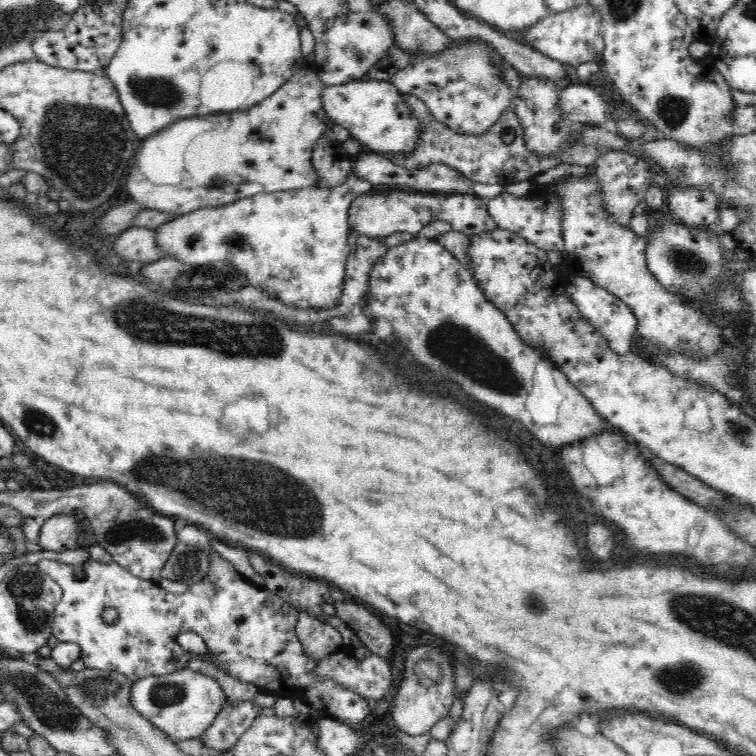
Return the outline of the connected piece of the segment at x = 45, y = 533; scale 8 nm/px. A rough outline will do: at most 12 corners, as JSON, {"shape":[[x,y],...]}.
{"shape":[[72,513],[45,519],[41,550],[79,548],[78,525]]}

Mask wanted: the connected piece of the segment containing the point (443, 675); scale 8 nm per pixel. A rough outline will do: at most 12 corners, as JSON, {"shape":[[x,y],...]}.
{"shape":[[434,646],[402,662],[390,706],[396,728],[428,734],[457,697],[454,668]]}

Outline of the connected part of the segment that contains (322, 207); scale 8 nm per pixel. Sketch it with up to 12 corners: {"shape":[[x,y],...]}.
{"shape":[[372,185],[256,194],[155,229],[296,309],[337,306],[351,203]]}

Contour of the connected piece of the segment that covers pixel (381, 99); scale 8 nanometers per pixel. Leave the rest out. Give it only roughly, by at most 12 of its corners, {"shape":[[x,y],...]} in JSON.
{"shape":[[394,83],[325,85],[325,114],[364,152],[415,151],[421,124]]}

